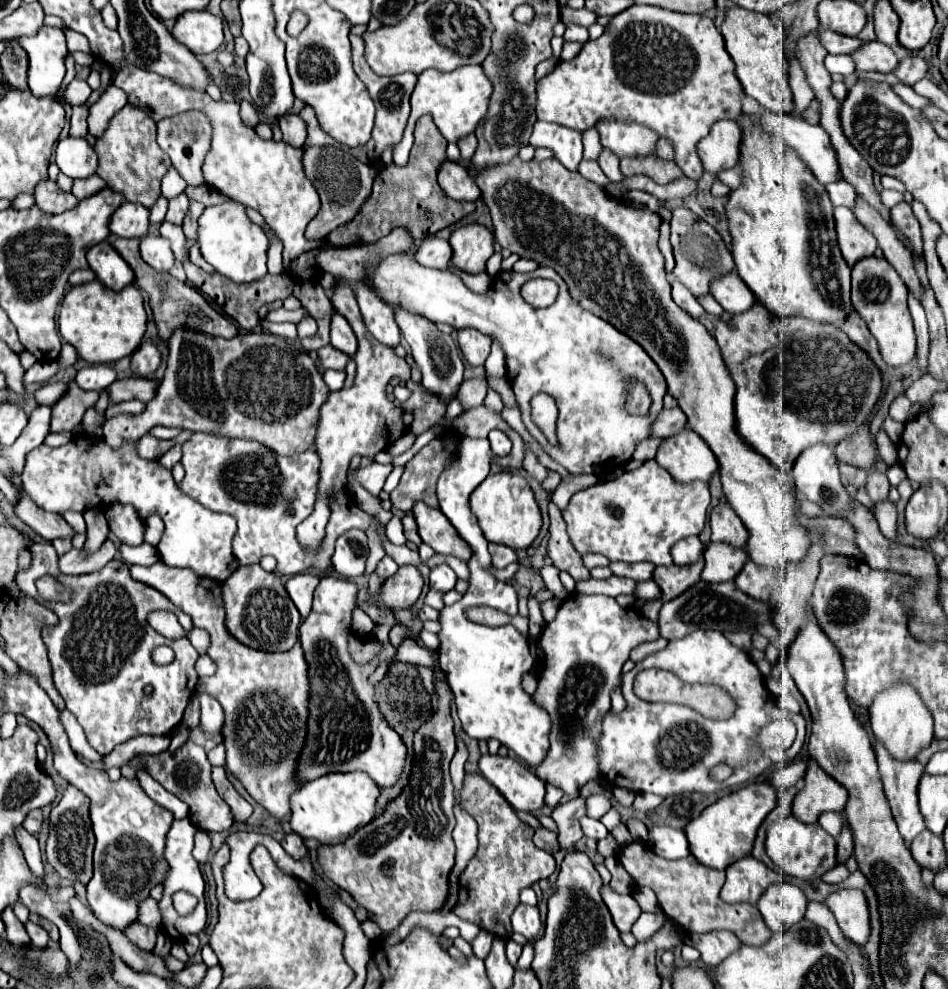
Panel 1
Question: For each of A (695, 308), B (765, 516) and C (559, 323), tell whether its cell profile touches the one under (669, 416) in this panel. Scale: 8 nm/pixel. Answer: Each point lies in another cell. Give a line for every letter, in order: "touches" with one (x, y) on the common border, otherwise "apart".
A: apart
B: touches (684, 413)
C: touches (654, 422)

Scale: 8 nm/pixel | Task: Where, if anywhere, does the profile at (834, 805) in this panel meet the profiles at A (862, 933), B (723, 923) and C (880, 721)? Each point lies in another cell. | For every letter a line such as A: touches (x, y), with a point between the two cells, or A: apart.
A: apart
B: apart
C: apart

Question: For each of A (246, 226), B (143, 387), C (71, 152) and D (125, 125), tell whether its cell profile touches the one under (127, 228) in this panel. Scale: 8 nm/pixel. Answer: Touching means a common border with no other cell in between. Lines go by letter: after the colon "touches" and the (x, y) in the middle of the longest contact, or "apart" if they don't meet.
A: apart
B: apart
C: apart
D: touches (138, 203)

